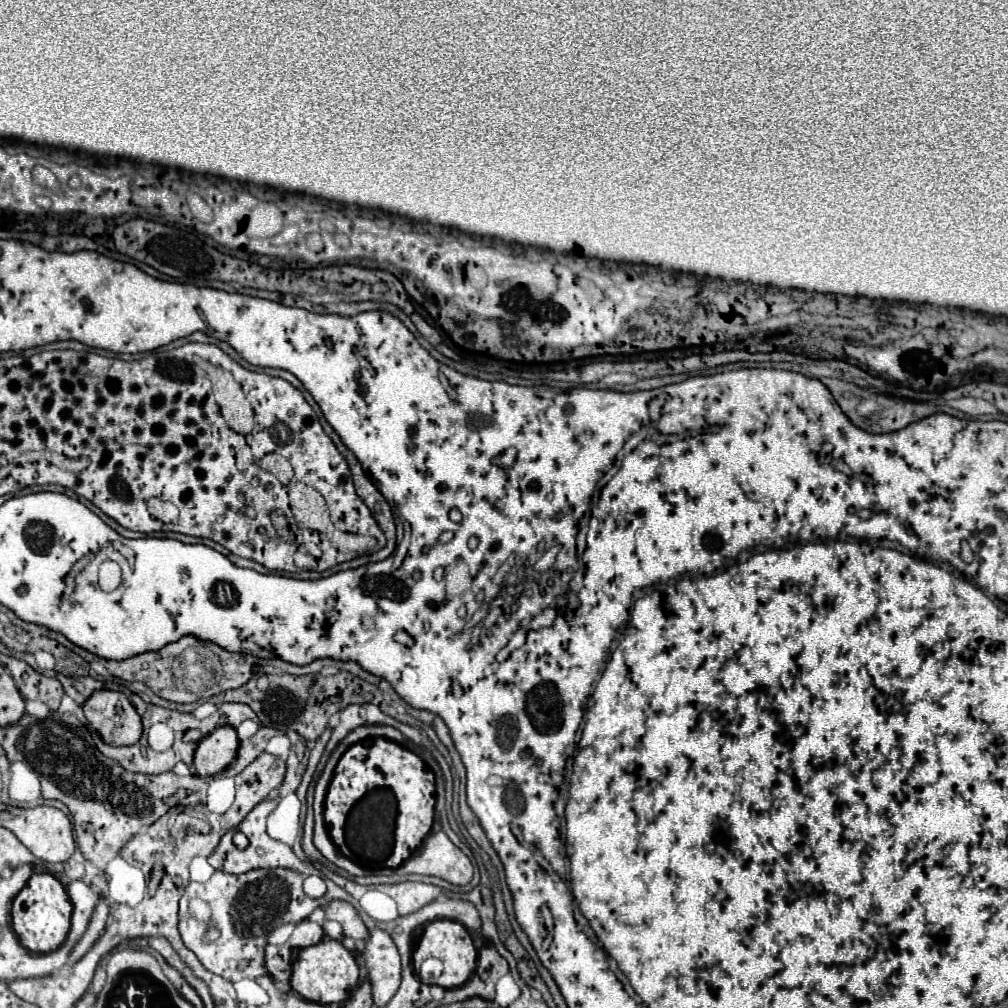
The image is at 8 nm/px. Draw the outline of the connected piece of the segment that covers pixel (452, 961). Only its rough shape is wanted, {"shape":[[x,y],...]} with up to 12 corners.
{"shape":[[452,920],[426,926],[412,954],[418,972],[426,958],[444,964],[436,984],[462,986],[476,968],[466,928]]}

